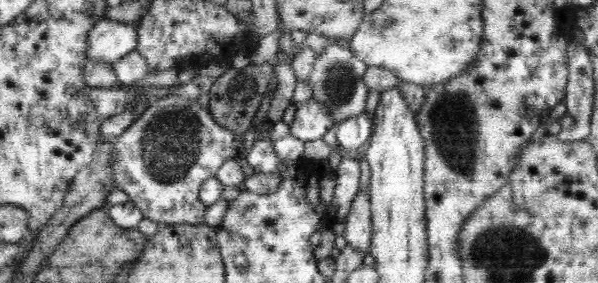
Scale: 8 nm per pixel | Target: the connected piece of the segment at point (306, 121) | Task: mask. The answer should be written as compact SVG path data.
M310 98L308 103L302 103L296 108L294 123L290 129L291 135L306 144L322 139L332 127L333 118L329 111L326 111L321 103L316 103Z

